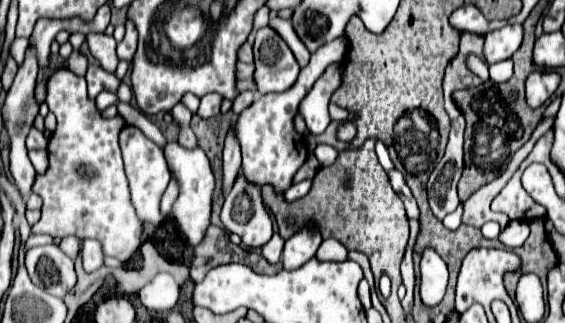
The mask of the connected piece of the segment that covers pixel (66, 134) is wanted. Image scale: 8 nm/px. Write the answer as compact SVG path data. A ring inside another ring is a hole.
M61 69L49 77L47 83L47 97L45 103L49 105L49 111L57 117L57 129L49 139L49 169L45 175L37 175L37 185L33 187L33 193L41 195L43 209L41 219L37 225L33 225L35 233L47 233L51 237L67 237L75 235L79 239L97 239L103 245L105 255L117 257L119 261L127 263L135 257L139 247L149 239L143 231L143 221L137 217L135 207L131 203L129 183L123 167L121 149L117 143L119 131L125 125L123 117L103 119L101 113L95 107L95 101L87 97L87 85L85 77L79 77L67 69Z

